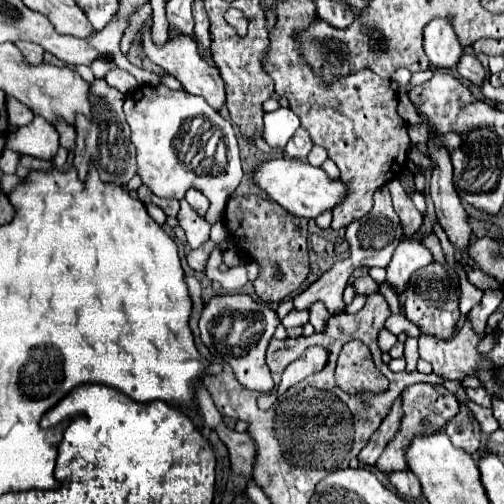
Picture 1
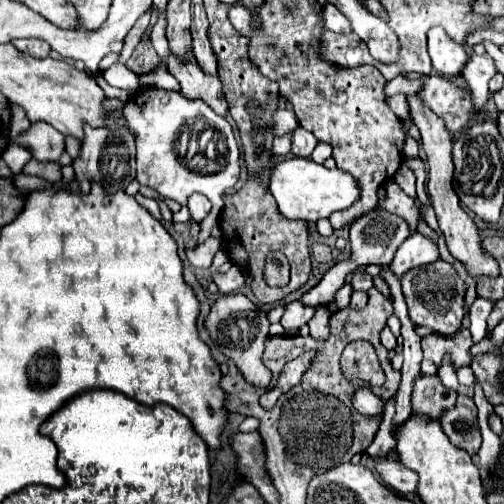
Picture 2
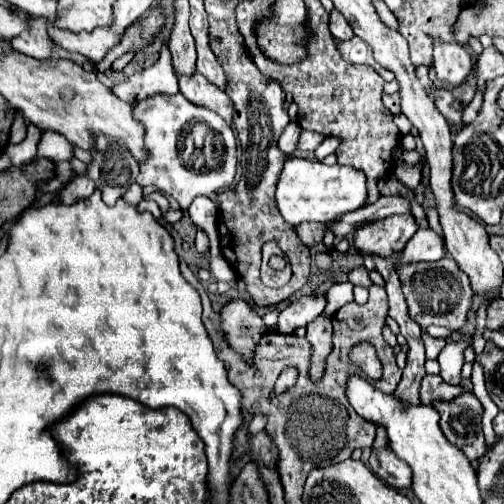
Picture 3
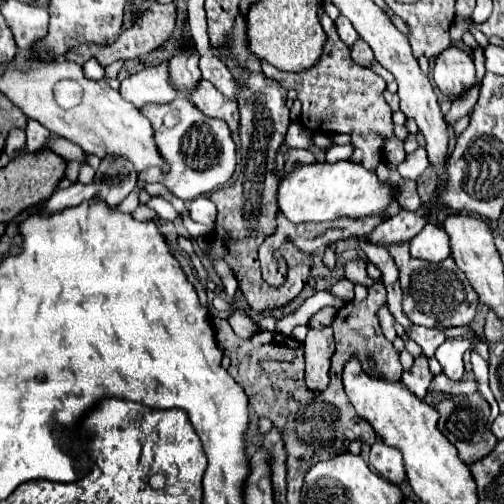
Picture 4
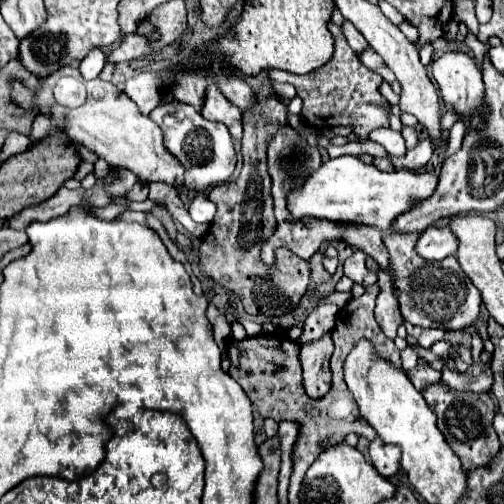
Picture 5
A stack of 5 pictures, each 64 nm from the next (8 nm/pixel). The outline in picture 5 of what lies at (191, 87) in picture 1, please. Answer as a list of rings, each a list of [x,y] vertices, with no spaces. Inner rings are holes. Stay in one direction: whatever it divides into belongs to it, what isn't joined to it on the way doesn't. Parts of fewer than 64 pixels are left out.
[[[210,84],[206,90],[206,102],[204,102],[202,114],[208,120],[226,124],[232,138],[236,140],[242,138],[242,112],[214,84]]]

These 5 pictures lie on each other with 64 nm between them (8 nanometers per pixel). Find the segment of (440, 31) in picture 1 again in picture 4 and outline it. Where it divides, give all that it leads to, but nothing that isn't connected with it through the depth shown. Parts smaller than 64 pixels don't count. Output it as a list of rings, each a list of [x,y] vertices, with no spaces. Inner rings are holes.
[[[446,48],[434,60],[434,82],[444,96],[456,100],[476,84],[476,70],[472,56],[460,48]]]

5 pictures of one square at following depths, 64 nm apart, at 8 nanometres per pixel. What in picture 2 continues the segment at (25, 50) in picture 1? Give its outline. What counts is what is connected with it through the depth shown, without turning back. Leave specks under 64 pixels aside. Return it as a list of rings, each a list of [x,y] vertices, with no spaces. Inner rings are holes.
[[[28,38],[28,40],[12,40],[12,44],[20,50],[20,52],[24,52],[24,54],[28,54],[28,56],[32,56],[32,58],[46,58],[48,54],[50,54],[50,46],[44,42],[44,40],[40,40],[40,38]]]

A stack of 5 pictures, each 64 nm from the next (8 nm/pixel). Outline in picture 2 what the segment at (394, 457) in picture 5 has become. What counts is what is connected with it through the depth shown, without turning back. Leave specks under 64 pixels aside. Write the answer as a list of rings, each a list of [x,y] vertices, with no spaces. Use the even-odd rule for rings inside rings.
[[[376,456],[374,464],[376,464],[376,472],[380,474],[382,482],[388,488],[392,488],[392,490],[396,490],[400,494],[416,492],[418,476],[416,476],[416,472],[406,468],[402,462],[394,460],[392,456]]]

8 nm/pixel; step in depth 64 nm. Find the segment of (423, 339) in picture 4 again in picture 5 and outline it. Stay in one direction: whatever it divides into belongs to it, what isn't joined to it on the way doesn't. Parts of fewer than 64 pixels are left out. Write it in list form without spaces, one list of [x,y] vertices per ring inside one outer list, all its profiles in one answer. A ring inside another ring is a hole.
[[[404,324],[404,326],[408,330],[408,336],[414,336],[422,348],[430,348],[434,342],[444,338],[442,328],[422,328],[422,326],[412,326],[412,324]]]

